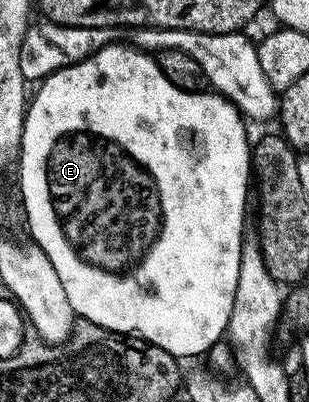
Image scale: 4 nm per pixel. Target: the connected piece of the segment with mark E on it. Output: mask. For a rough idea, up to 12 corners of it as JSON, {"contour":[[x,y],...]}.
{"contour":[[110,42],[40,81],[21,200],[80,319],[226,335],[246,117]]}

